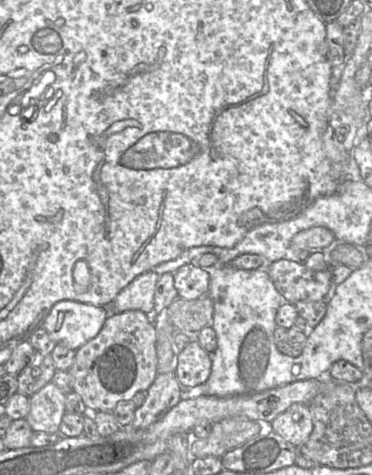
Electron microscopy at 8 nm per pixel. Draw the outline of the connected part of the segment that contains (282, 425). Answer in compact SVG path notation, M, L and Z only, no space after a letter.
M296 403L279 414L272 422L272 431L285 441L300 447L313 431L309 404Z

